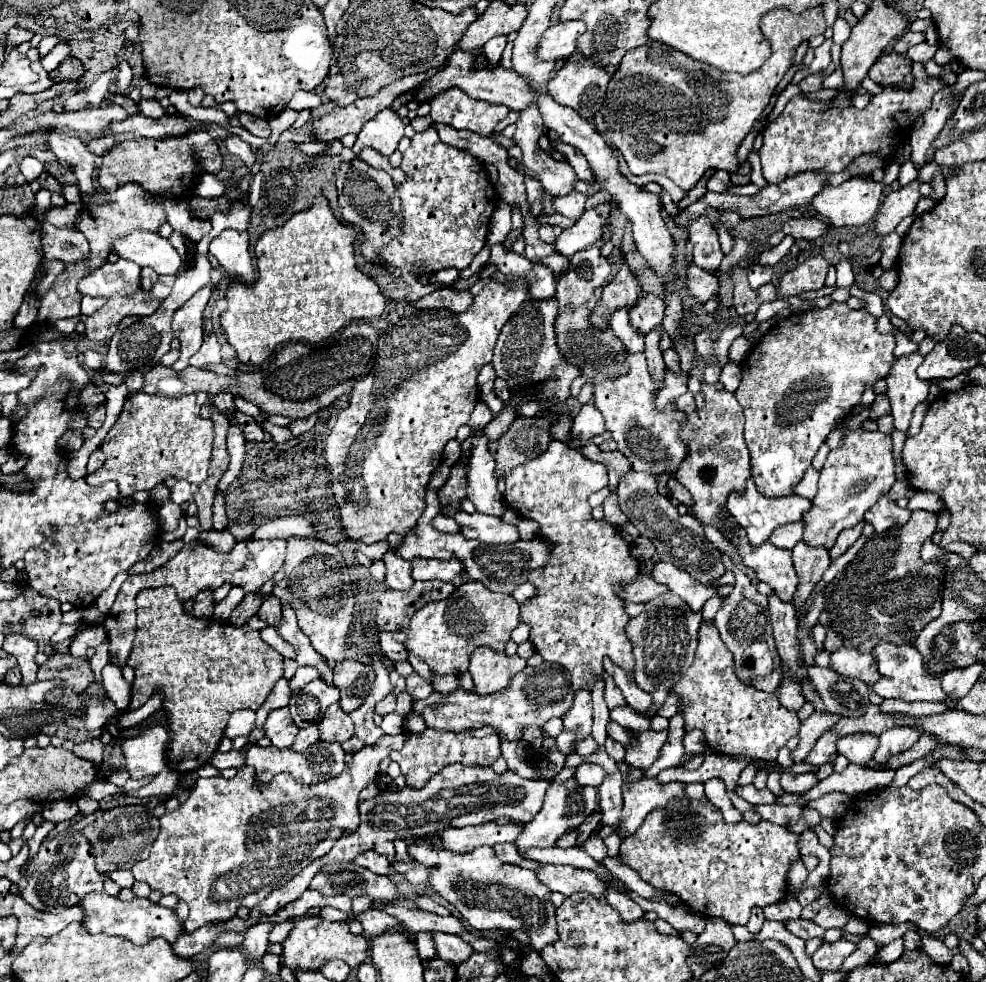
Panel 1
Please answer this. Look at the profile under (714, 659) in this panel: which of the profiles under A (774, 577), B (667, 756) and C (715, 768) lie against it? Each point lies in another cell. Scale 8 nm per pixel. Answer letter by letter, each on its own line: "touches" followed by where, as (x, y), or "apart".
A: apart
B: touches (683, 718)
C: touches (731, 756)

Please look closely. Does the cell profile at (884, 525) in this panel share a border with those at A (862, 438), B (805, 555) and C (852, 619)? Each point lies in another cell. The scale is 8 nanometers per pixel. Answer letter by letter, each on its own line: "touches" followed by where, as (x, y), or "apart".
A: touches (873, 504)
B: apart
C: touches (897, 527)

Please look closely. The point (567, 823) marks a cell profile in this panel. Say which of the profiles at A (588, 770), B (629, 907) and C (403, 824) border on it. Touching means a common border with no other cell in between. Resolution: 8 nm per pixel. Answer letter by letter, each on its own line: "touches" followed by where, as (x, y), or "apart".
A: touches (582, 785)
B: apart
C: touches (539, 808)

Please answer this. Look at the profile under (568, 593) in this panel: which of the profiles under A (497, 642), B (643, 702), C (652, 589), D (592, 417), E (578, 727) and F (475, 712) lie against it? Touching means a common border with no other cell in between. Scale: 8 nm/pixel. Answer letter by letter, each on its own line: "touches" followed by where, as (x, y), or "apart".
A: touches (518, 612)
B: touches (613, 676)
C: touches (624, 585)
D: touches (572, 447)
E: touches (582, 689)
F: touches (566, 668)

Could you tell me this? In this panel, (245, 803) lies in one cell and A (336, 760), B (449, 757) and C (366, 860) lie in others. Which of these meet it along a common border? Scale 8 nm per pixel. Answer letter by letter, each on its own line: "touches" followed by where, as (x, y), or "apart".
A: touches (291, 777)
B: touches (402, 747)
C: apart

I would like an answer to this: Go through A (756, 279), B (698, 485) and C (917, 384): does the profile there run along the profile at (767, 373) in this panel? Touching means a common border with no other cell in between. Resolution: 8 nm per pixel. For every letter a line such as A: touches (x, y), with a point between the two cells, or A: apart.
A: apart
B: touches (743, 434)
C: touches (891, 368)

